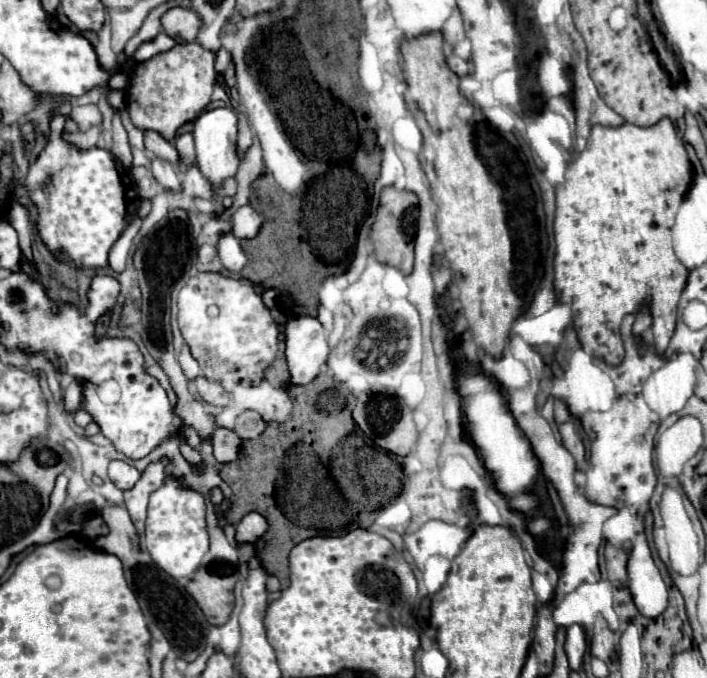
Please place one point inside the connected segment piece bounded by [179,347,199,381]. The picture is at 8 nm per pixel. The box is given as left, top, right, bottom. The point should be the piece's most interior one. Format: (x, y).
(190, 368)

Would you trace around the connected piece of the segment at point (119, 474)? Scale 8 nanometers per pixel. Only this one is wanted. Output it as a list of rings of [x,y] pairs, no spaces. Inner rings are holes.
[[[111,461],[109,463],[109,479],[123,491],[131,489],[139,481],[139,477],[141,477],[141,473],[125,461]]]

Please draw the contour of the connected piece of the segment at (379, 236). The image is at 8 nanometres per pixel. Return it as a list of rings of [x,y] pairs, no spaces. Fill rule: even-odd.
[[[393,187],[383,189],[381,203],[377,209],[377,219],[369,231],[369,237],[371,237],[373,247],[375,247],[375,257],[379,263],[393,265],[403,273],[411,273],[415,221],[417,221],[417,197],[409,191],[397,191]]]

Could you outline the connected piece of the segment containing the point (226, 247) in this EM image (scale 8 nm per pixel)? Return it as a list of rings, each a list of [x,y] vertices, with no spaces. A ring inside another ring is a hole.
[[[227,231],[223,233],[223,237],[219,237],[217,251],[219,251],[219,259],[223,267],[227,267],[229,271],[241,271],[245,263],[249,261],[245,249],[241,247],[241,239],[235,237],[233,231]]]

